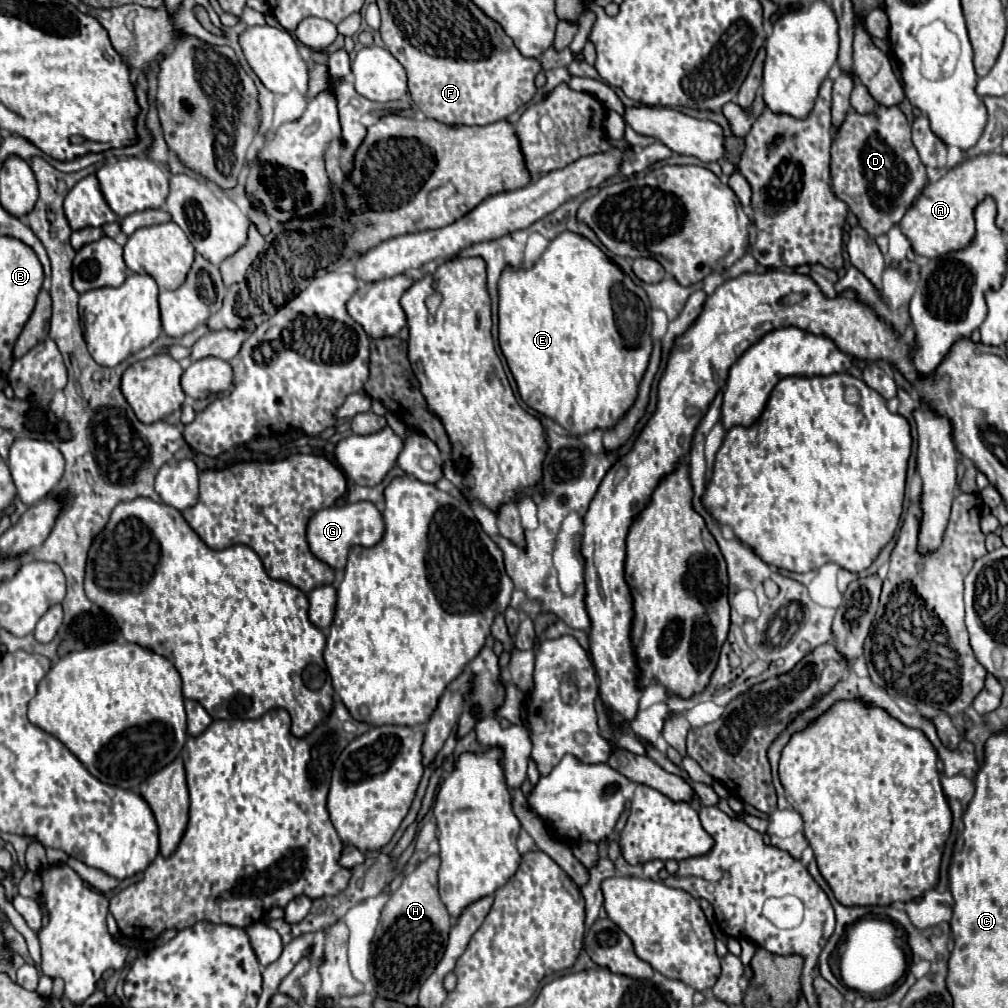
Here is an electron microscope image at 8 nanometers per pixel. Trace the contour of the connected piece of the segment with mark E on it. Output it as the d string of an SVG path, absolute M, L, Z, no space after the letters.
M569 231L559 233L541 259L531 267L531 269L505 269L501 279L499 279L499 345L505 355L505 361L513 373L513 379L517 383L517 391L523 399L523 403L537 413L553 419L559 423L569 435L583 437L591 431L609 431L617 425L617 421L633 407L637 393L639 393L639 383L647 371L651 351L653 351L653 339L651 339L651 327L649 327L649 299L641 287L637 287L597 245L591 241L573 235Z

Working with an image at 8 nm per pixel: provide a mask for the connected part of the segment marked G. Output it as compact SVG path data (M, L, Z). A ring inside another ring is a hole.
M371 501L345 503L321 509L311 517L307 525L307 543L311 547L311 553L329 567L333 567L335 571L343 571L347 561L347 551L355 543L373 547L375 543L379 543L379 539L383 539L383 515Z

